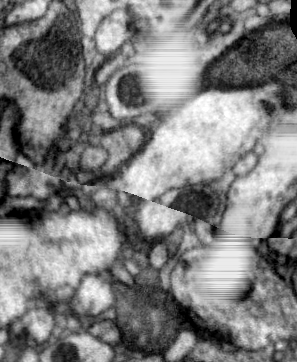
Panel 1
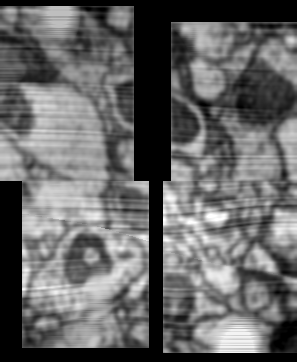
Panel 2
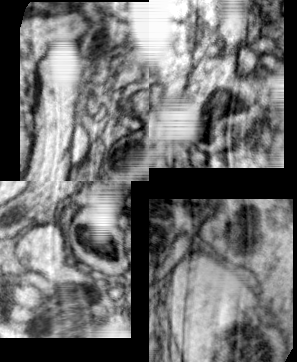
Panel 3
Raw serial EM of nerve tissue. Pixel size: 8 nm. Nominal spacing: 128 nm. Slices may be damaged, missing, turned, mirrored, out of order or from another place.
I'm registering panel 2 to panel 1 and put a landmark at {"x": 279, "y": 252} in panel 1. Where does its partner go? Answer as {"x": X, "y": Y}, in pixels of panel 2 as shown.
{"x": 38, "y": 225}

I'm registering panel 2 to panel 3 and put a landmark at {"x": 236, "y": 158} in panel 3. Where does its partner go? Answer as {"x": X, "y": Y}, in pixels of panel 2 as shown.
{"x": 63, "y": 233}

